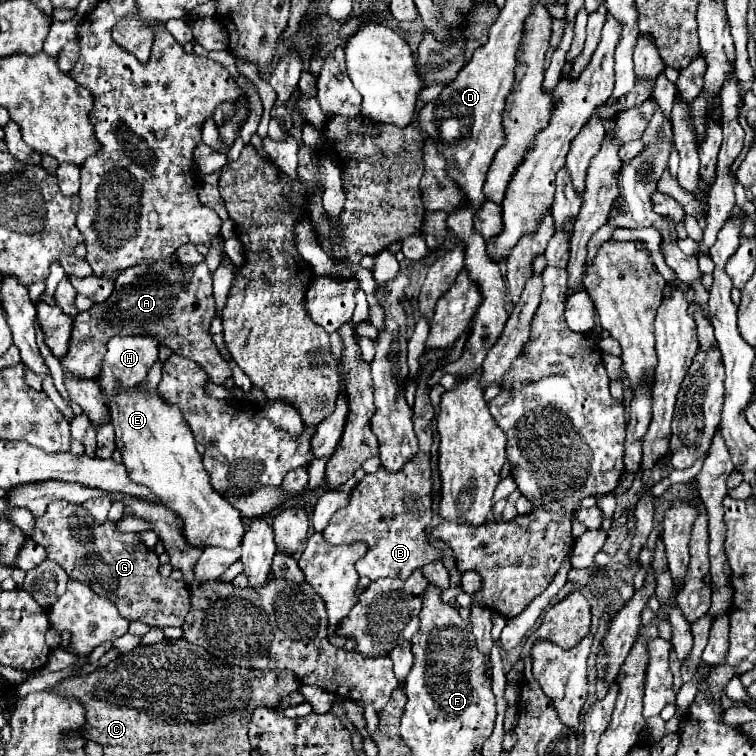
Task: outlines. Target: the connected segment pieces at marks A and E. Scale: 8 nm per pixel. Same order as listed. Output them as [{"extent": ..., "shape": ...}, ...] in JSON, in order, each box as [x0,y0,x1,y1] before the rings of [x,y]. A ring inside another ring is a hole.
[{"extent":[60,258,232,384],"shape":[[[166,258],[158,264],[132,266],[116,278],[116,288],[112,296],[92,306],[88,312],[80,312],[74,318],[72,338],[66,356],[60,360],[62,368],[68,370],[74,378],[96,380],[102,372],[102,358],[106,354],[106,344],[110,336],[134,336],[134,334],[152,334],[160,342],[172,348],[174,354],[194,360],[214,384],[224,384],[232,376],[232,368],[220,356],[218,348],[210,336],[210,322],[216,314],[214,296],[212,296],[212,274],[206,264],[194,266],[168,266],[172,258]],[[192,268],[190,284],[184,282],[184,272]]]},{"extent":[104,388,244,548],"shape":[[[128,388],[118,394],[104,398],[110,416],[112,426],[116,432],[116,446],[122,452],[122,460],[128,468],[128,474],[136,484],[142,484],[150,488],[162,504],[166,504],[170,510],[174,510],[184,520],[184,534],[188,544],[196,544],[196,548],[206,546],[220,546],[220,548],[236,548],[240,546],[240,540],[244,536],[244,524],[236,508],[232,508],[212,486],[208,480],[208,474],[202,466],[202,456],[196,450],[196,440],[192,436],[192,430],[188,428],[182,412],[174,404],[166,404],[162,396],[156,390],[142,390],[142,388]]]}]

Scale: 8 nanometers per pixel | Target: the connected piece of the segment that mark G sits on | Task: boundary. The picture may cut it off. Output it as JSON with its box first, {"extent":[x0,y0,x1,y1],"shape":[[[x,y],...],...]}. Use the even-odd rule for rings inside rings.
{"extent":[32,500,190,628],"shape":[[[52,500],[46,512],[34,520],[32,536],[36,544],[44,546],[48,558],[58,562],[72,580],[84,582],[96,594],[112,600],[126,620],[140,620],[156,628],[182,626],[190,610],[186,584],[184,580],[160,576],[156,552],[148,550],[138,534],[120,532],[116,530],[116,522],[110,520],[96,524],[82,506]]]}

